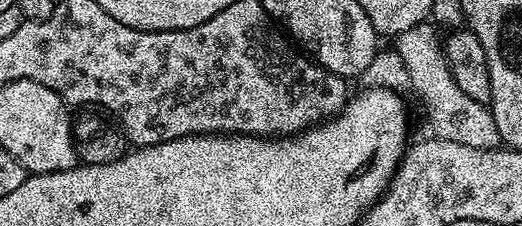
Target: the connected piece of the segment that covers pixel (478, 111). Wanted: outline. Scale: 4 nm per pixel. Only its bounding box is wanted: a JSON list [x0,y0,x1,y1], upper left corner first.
[394,21,501,149]

